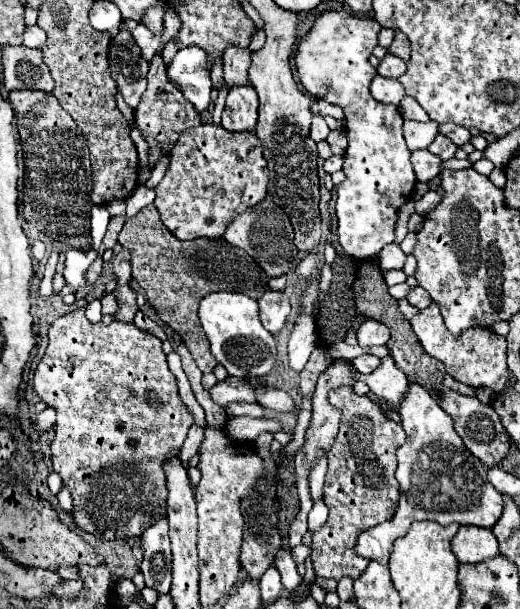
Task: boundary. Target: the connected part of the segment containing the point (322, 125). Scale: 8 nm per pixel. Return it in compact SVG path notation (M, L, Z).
M313 115L313 123L311 123L311 133L309 135L311 135L313 141L325 141L327 139L329 127L327 127L327 123L325 123L323 117Z

